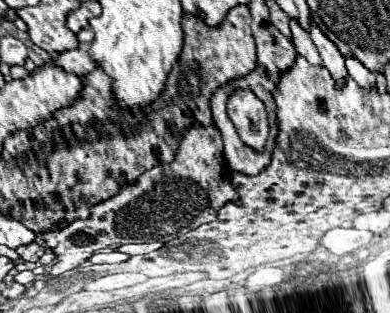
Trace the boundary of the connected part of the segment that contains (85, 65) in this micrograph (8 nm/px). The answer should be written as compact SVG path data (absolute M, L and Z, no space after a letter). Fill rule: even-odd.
M81 29L77 33L77 37L79 37L79 47L77 49L71 49L71 51L65 51L65 53L57 55L55 59L45 61L45 65L61 67L63 71L73 73L77 77L85 77L87 73L91 73L97 67L97 63L93 63L93 59L89 59L89 43L93 41L93 31Z

